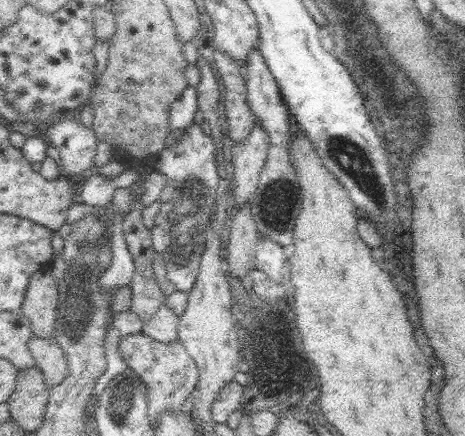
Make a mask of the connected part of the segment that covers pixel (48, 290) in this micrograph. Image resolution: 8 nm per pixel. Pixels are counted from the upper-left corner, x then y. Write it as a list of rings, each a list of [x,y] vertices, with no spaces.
[[[37,270],[35,274],[31,274],[25,290],[21,314],[25,314],[25,318],[29,320],[33,336],[53,338],[57,306],[59,306],[59,288],[51,272]]]

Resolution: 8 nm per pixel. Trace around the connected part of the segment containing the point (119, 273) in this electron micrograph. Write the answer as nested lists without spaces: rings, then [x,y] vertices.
[[[121,214],[117,220],[111,222],[111,264],[99,276],[99,290],[111,296],[113,288],[127,288],[133,278],[133,258],[129,256],[127,242],[123,238],[123,222]]]

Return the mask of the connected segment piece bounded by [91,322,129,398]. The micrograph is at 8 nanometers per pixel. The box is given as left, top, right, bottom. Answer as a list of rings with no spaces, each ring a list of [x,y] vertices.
[[[107,322],[107,334],[105,334],[105,342],[107,342],[107,348],[105,348],[105,372],[97,378],[97,382],[95,382],[93,390],[91,390],[91,398],[99,398],[101,392],[107,388],[107,384],[117,374],[123,374],[123,372],[129,370],[129,366],[125,364],[125,360],[119,354],[119,338],[111,334],[109,324],[111,322]]]

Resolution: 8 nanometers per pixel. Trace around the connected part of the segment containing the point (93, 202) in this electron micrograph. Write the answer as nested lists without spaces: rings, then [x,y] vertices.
[[[125,170],[113,180],[101,178],[101,174],[89,176],[83,184],[79,184],[77,190],[77,202],[83,202],[85,206],[91,208],[107,208],[113,200],[113,192],[129,186],[137,186],[139,176],[135,170]]]

